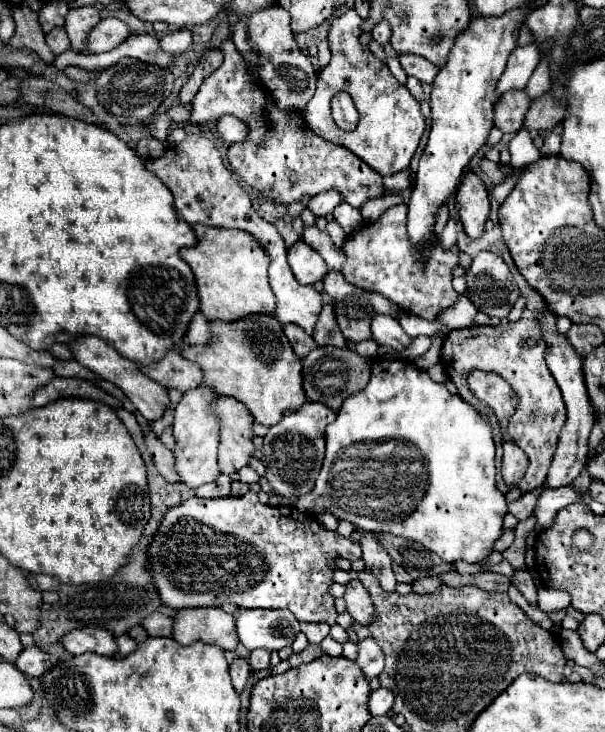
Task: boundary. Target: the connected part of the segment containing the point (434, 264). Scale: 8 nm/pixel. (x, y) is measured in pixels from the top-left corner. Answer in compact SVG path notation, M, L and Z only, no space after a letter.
M395 205L387 209L375 223L367 223L353 231L343 243L345 263L341 267L343 277L359 287L373 293L381 293L385 299L395 303L399 309L413 313L421 319L433 321L441 311L451 307L459 293L451 287L453 269L459 265L457 243L451 249L443 249L437 233L429 233L423 239L425 255L421 245L411 243L407 235L407 205Z

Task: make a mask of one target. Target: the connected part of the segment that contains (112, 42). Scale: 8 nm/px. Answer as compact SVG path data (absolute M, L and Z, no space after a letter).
M117 17L101 19L99 25L89 33L87 39L87 53L105 53L121 45L131 35L127 23Z

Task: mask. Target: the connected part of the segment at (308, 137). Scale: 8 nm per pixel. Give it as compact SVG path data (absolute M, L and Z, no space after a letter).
M223 41L219 49L223 51L225 61L211 77L203 81L195 101L191 103L191 117L187 119L187 125L203 125L205 121L217 121L223 115L235 115L247 123L249 135L245 143L231 145L227 159L231 169L249 187L269 195L269 199L277 199L277 203L301 201L321 191L337 189L343 199L357 209L367 199L381 197L385 193L383 177L357 155L309 131L297 113L287 115L279 111L271 95L261 85L253 83L247 63L235 49L233 41Z

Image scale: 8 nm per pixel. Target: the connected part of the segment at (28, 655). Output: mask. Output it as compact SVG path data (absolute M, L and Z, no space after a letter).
M25 647L23 653L17 657L15 665L25 675L41 679L41 675L45 675L45 669L51 669L51 659L49 653L41 651L39 647Z

